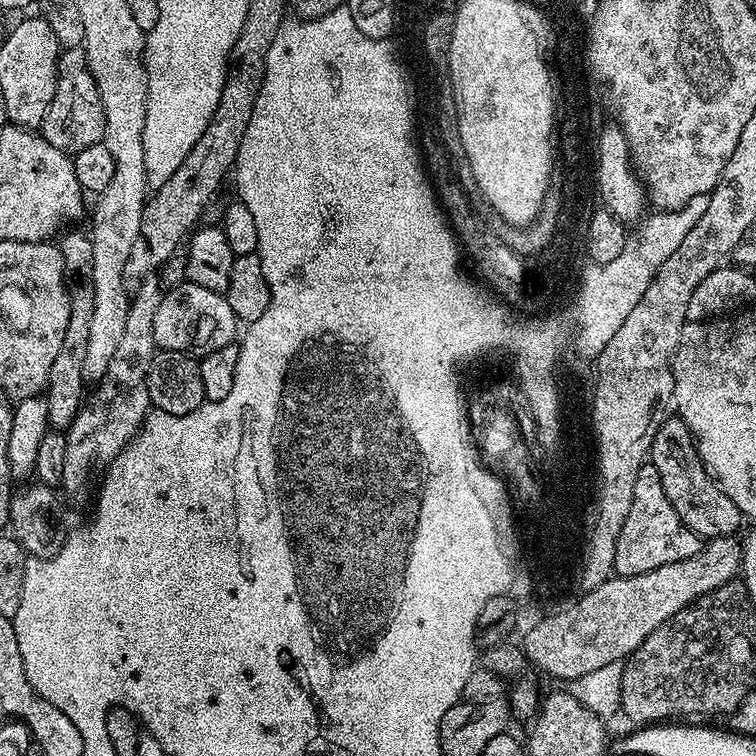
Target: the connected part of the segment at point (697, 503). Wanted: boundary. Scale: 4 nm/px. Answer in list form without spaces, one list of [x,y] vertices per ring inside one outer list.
[[[679,418],[665,419],[656,430],[656,437],[652,443],[650,462],[654,470],[658,470],[658,478],[666,490],[666,498],[670,498],[670,506],[682,518],[682,522],[701,538],[715,538],[717,536],[736,536],[739,533],[740,523],[745,523],[746,518],[722,494],[722,490],[708,477],[708,471],[696,453],[696,442],[692,438],[692,431],[686,422]]]

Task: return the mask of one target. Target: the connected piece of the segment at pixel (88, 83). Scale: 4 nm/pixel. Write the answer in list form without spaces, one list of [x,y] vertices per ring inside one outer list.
[[[83,47],[64,48],[61,51],[54,98],[50,98],[50,110],[46,110],[46,118],[39,126],[39,131],[46,138],[46,142],[50,142],[50,146],[69,154],[101,143],[106,130],[102,98],[98,94],[98,86],[90,74],[87,62]]]

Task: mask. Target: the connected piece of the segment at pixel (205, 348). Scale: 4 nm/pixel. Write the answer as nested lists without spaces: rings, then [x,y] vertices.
[[[181,282],[164,292],[158,314],[154,314],[154,342],[157,349],[166,352],[186,352],[203,358],[208,353],[233,343],[238,336],[236,327],[238,321],[234,310],[230,310],[227,295],[206,290],[206,286]]]

